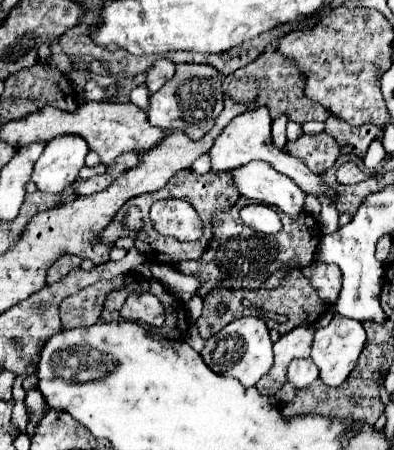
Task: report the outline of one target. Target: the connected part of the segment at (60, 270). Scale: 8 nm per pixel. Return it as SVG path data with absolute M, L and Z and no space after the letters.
M63 255L63 257L59 257L59 259L51 265L51 269L49 269L49 273L47 273L47 283L55 283L57 279L65 277L71 269L75 269L75 267L79 267L79 265L81 265L81 259L79 259L77 255Z

